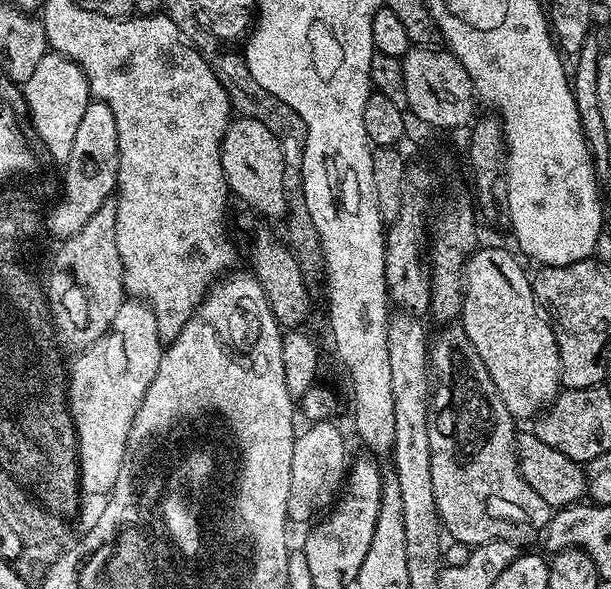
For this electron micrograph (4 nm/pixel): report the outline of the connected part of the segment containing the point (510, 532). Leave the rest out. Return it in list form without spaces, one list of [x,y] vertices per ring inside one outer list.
[[[450,323],[439,329],[442,330],[435,337],[433,334],[428,341],[429,417],[427,419],[427,431],[430,471],[432,473],[432,495],[434,496],[434,506],[438,512],[441,528],[444,530],[445,536],[446,533],[450,536],[449,540],[451,542],[459,541],[471,547],[483,545],[484,543],[492,543],[493,541],[513,541],[515,543],[530,541],[537,533],[539,536],[545,530],[546,524],[550,522],[552,516],[552,506],[544,503],[544,499],[540,499],[540,495],[536,495],[536,491],[532,491],[532,487],[528,487],[528,483],[524,479],[522,467],[516,452],[516,432],[514,433],[516,418],[508,411],[504,399],[500,399],[500,395],[496,391],[496,387],[492,383],[488,371],[480,359],[480,355],[476,355],[476,347],[472,347],[472,343],[468,339],[466,332],[462,329],[461,324]]]

